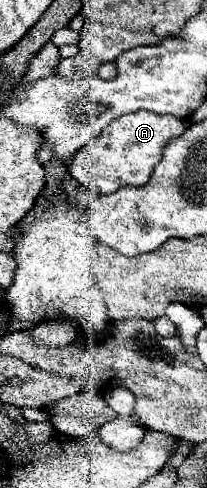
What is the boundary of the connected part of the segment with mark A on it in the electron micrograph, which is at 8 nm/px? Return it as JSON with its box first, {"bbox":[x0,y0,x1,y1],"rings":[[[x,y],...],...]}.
{"bbox":[68,111,190,195],"rings":[[[134,111],[114,119],[102,135],[98,135],[86,147],[80,147],[76,155],[70,157],[68,169],[74,179],[90,189],[100,189],[104,195],[118,191],[124,185],[144,185],[150,173],[160,163],[164,145],[184,133],[190,123],[172,115],[158,115],[150,111]]]}

